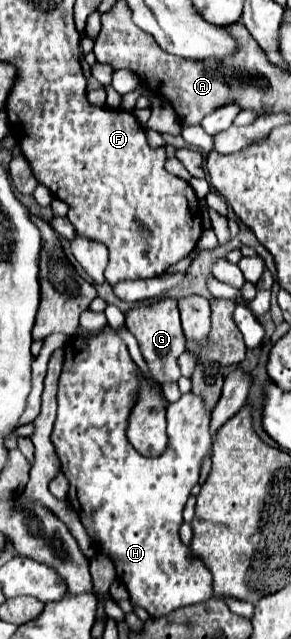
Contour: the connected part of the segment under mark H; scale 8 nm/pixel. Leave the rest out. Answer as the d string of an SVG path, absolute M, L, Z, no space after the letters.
M114 331L90 339L70 337L64 345L64 367L58 381L58 415L52 431L52 443L62 465L62 473L74 485L80 521L98 551L106 553L114 561L118 579L130 593L130 601L136 607L146 609L152 617L166 617L180 607L214 597L210 569L202 559L190 553L190 547L184 545L178 535L180 525L184 523L182 511L190 489L198 483L204 457L212 453L210 415L196 395L182 395L178 403L169 404L166 410L168 449L160 457L142 457L126 437L136 383L136 365Z

